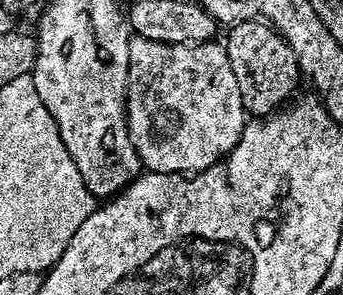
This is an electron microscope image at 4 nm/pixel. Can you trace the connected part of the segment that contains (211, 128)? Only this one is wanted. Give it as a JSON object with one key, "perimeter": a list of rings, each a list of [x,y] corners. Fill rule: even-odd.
{"perimeter":[[[139,35],[132,37],[129,44],[129,101],[125,104],[125,116],[129,119],[129,140],[133,143],[133,148],[137,151],[137,156],[141,159],[142,169],[151,172],[161,172],[165,176],[180,176],[182,178],[207,170],[212,164],[218,163],[229,155],[231,149],[241,140],[241,129],[247,123],[246,113],[241,105],[241,95],[239,94],[239,79],[233,72],[233,67],[229,64],[229,53],[224,47],[221,48],[217,42],[206,42],[195,44],[186,42],[184,44],[164,44],[148,40]]]}

